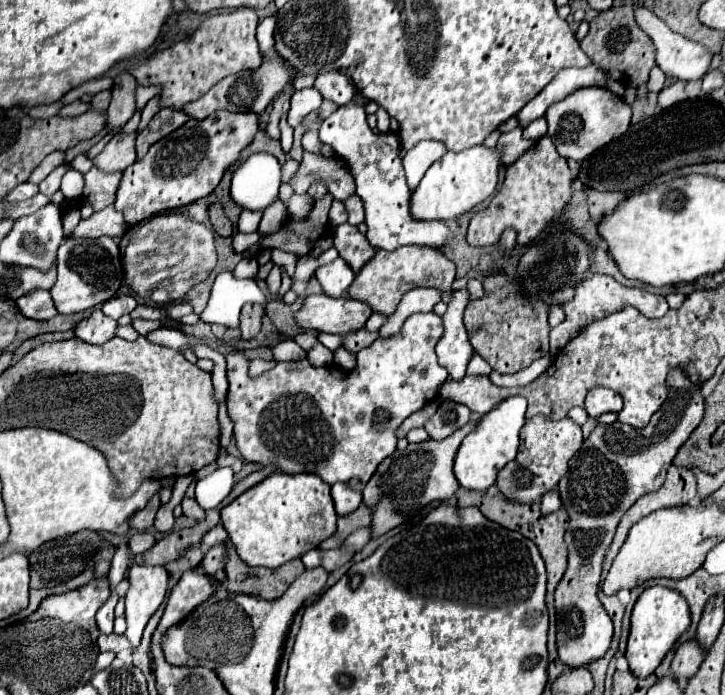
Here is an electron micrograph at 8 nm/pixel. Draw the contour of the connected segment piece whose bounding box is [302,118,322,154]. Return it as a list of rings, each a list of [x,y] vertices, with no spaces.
[[[318,118],[318,122],[314,124],[312,130],[308,130],[302,138],[302,146],[306,152],[314,152],[314,154],[320,154],[320,148],[322,148],[322,142],[318,140],[318,128],[322,124],[322,118]]]

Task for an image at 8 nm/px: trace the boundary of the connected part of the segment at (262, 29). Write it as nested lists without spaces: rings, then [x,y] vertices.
[[[274,16],[264,18],[264,20],[260,22],[260,26],[258,26],[258,42],[260,42],[260,50],[262,50],[262,52],[266,52],[268,48],[274,46],[274,38],[272,38],[274,26],[276,26],[276,18],[274,18]]]

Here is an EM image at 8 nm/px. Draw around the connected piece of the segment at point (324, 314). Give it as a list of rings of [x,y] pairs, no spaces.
[[[312,294],[306,296],[302,302],[302,308],[296,312],[296,324],[304,330],[316,330],[316,332],[330,332],[330,334],[348,334],[364,328],[366,320],[370,318],[372,308],[366,302],[352,300],[352,298],[330,298],[326,294]]]

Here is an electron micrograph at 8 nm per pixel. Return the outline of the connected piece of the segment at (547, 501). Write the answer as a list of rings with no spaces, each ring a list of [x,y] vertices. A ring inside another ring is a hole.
[[[550,490],[544,498],[542,498],[542,514],[546,514],[546,512],[554,512],[554,510],[558,510],[562,504],[560,504],[560,494],[558,494],[558,490]]]

